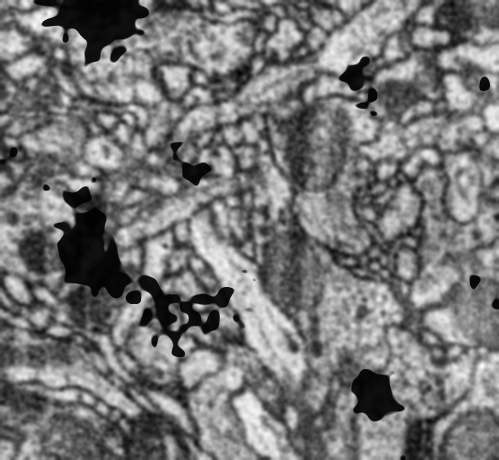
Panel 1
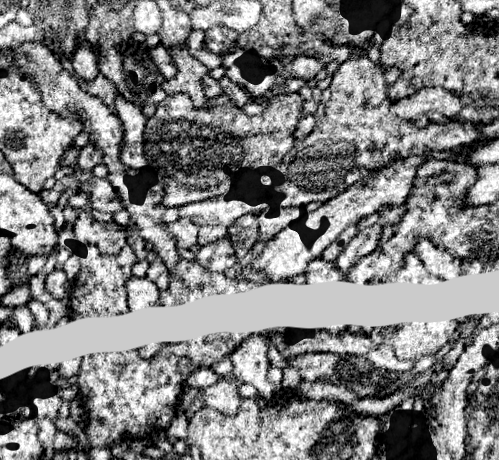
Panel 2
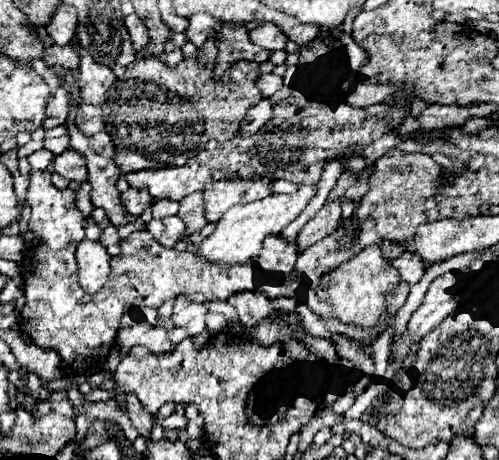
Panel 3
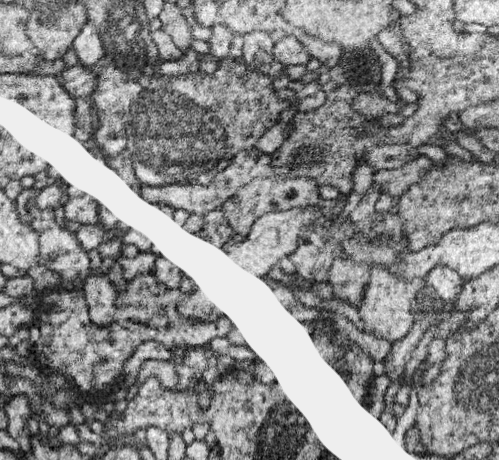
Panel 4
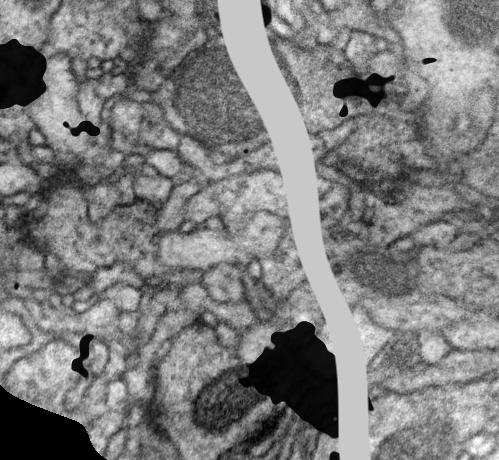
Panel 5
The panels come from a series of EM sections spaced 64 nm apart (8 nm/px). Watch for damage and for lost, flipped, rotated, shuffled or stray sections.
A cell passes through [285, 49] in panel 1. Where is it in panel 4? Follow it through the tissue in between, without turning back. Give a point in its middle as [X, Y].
[84, 208]

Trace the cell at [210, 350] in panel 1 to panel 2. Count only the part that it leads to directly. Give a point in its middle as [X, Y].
[439, 263]

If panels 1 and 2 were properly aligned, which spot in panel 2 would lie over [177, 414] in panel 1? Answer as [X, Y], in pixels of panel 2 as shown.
[475, 266]

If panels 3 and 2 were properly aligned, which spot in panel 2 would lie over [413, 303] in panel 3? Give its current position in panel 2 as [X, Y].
[471, 342]

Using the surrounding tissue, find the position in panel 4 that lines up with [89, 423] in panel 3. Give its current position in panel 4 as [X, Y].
[106, 453]

